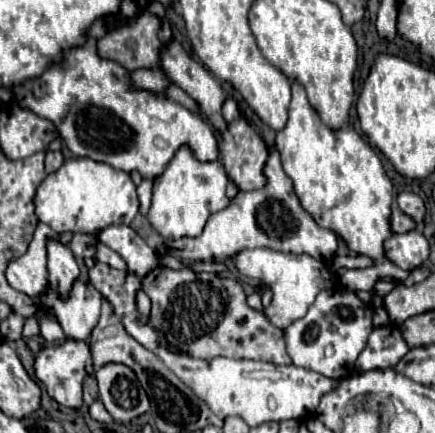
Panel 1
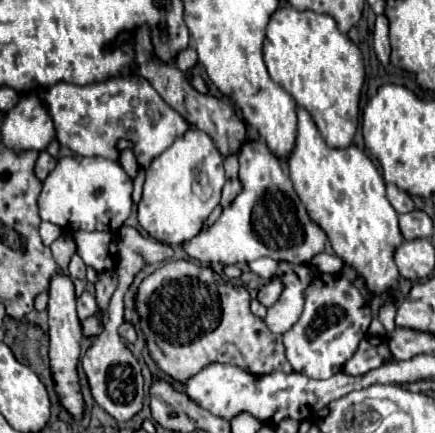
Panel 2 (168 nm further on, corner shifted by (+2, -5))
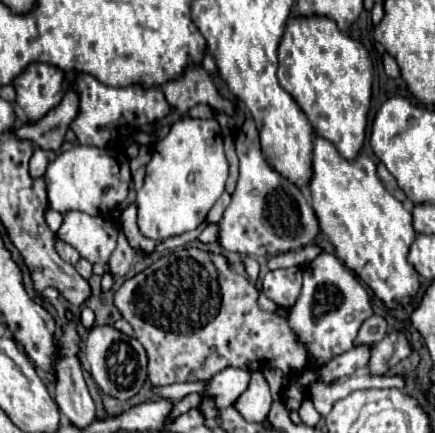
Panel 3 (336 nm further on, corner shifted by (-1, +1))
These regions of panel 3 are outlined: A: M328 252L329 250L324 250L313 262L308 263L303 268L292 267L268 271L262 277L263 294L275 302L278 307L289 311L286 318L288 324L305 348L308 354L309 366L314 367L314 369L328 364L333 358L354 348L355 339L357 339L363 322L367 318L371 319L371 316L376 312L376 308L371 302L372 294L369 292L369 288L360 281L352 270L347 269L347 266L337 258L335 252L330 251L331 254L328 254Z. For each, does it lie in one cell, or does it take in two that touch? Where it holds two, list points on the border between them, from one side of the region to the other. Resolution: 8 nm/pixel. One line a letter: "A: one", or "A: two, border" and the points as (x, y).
A: two, border (303, 268), (301, 270), (300, 291), (293, 305), (287, 310)

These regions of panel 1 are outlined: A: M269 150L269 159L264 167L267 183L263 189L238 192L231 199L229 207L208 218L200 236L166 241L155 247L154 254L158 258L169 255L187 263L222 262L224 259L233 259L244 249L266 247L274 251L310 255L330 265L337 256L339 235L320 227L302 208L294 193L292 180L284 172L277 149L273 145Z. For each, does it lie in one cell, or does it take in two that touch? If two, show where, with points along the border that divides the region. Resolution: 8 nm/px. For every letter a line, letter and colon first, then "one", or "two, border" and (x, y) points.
A: one

